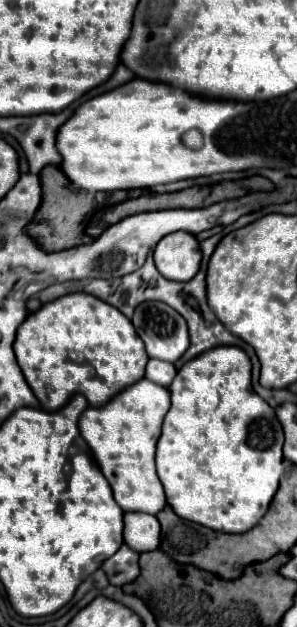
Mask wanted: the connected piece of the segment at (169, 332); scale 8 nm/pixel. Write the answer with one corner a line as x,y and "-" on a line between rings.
140,303
140,307
134,311
132,323
150,357
174,363
190,345
186,319
166,303

